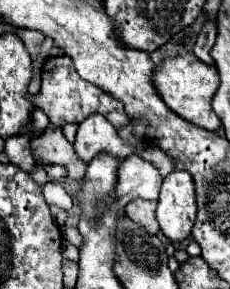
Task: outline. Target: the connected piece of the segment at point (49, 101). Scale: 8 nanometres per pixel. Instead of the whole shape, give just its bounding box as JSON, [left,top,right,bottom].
[28,56,130,128]

